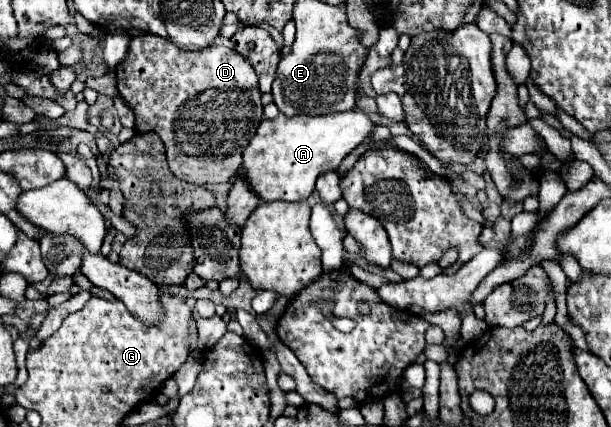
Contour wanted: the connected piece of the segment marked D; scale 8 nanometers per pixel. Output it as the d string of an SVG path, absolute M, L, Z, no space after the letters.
M138 34L130 40L130 46L128 46L128 54L126 58L122 60L122 64L116 66L116 80L118 80L118 94L120 98L134 110L134 118L136 118L136 124L134 124L134 132L136 134L146 134L146 132L156 132L160 136L160 140L164 142L166 146L166 156L168 156L168 166L172 170L172 174L184 182L190 182L190 184L196 184L196 186L202 186L202 184L216 184L216 182L228 182L240 168L242 164L242 152L244 148L248 146L252 134L256 132L258 124L264 120L264 114L262 114L262 102L260 102L260 88L258 88L258 76L256 76L256 70L250 66L250 62L240 56L236 50L232 48L226 48L226 46L210 46L208 50L198 50L198 52L188 52L188 50L180 50L174 42L170 42L168 38L156 38L152 34Z

